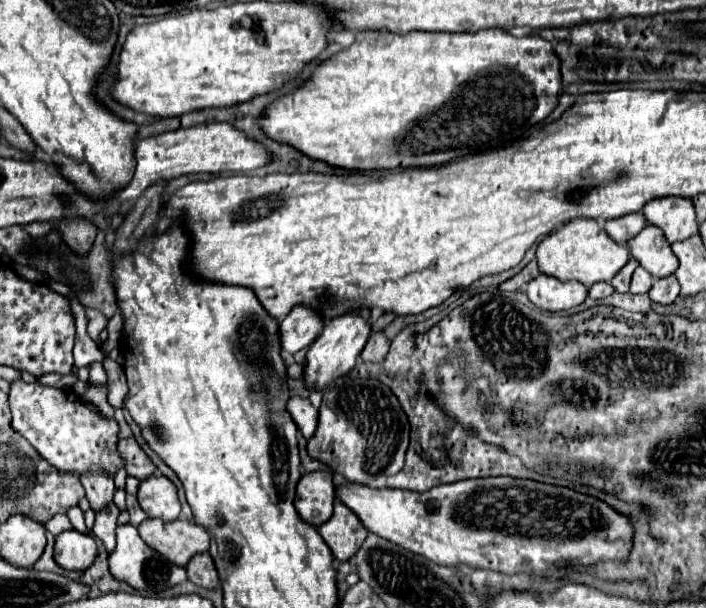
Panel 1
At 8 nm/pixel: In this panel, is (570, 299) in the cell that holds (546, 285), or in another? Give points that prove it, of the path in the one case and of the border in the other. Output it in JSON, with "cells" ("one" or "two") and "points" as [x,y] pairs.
{"cells":"one","points":[[556,295]]}

